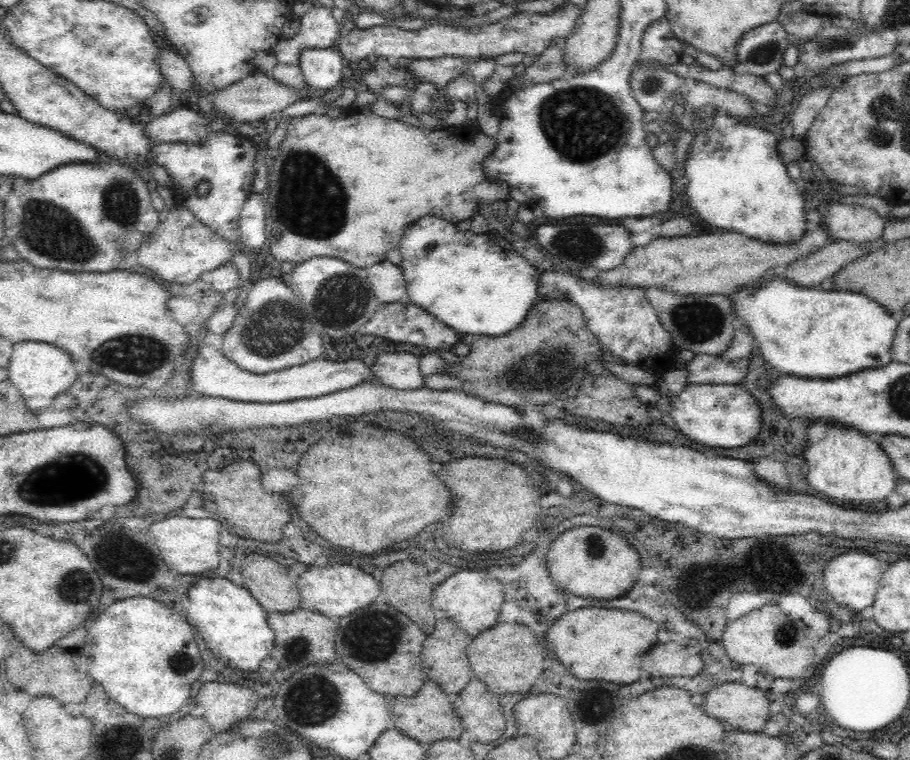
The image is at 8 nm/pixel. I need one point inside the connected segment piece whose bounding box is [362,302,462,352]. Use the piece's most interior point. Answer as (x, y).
(400, 322)

